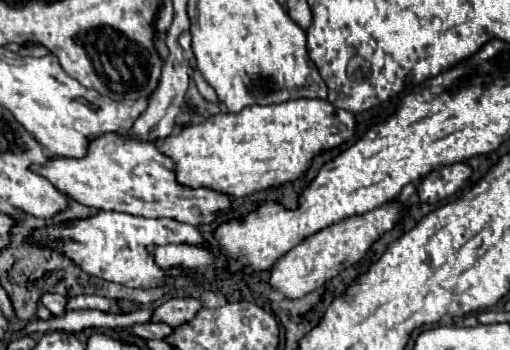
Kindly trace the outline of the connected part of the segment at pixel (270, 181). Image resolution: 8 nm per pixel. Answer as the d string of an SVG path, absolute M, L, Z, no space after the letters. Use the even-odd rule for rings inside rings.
M291 99L275 105L249 105L239 113L219 113L203 123L189 125L173 131L169 137L157 141L157 149L167 153L177 165L177 181L187 187L211 187L231 197L247 197L269 187L287 185L303 177L313 159L329 149L351 141L357 131L357 119L353 113L333 107L323 99Z

